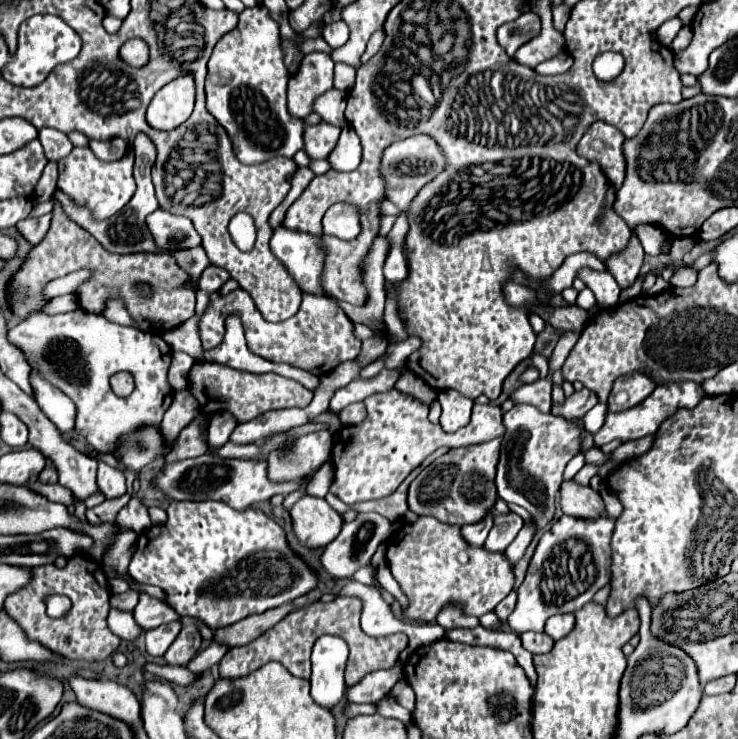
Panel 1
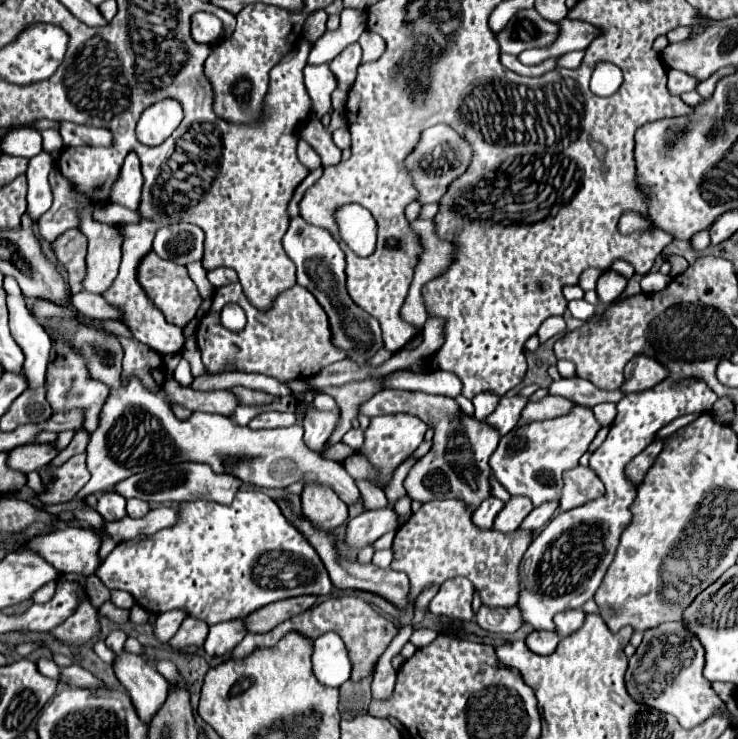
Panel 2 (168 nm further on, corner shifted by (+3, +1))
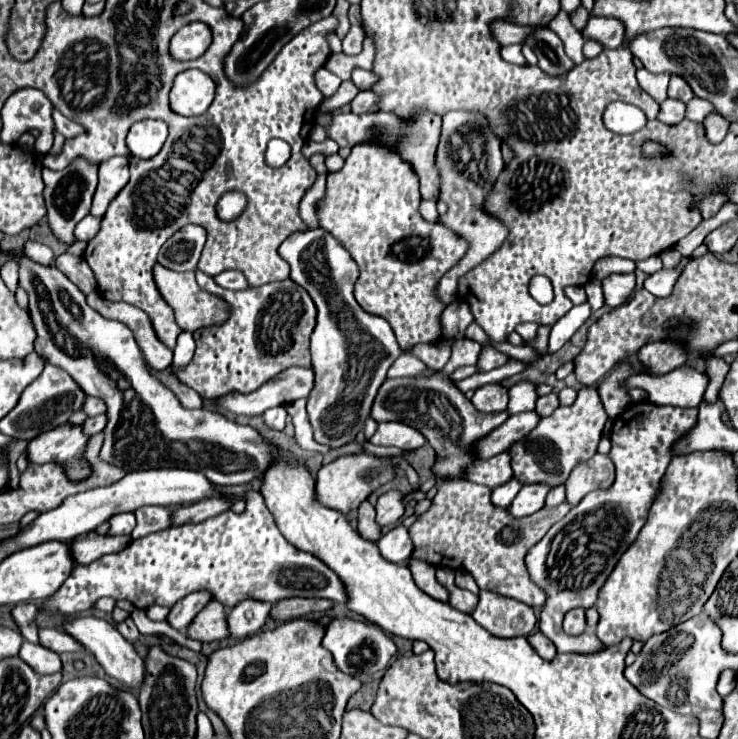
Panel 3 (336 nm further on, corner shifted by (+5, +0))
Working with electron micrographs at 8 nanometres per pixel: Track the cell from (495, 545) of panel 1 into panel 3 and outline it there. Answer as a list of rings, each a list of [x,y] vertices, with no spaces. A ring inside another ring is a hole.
[[[523,486],[515,500],[509,506],[509,514],[513,518],[525,518],[535,514],[537,510],[543,508],[545,496],[547,496],[547,486]]]

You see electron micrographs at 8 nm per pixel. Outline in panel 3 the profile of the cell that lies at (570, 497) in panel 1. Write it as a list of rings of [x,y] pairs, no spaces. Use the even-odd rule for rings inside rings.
[[[595,454],[591,460],[581,462],[571,470],[565,482],[567,502],[571,506],[577,506],[589,492],[611,486],[613,478],[615,478],[613,462],[603,454]]]

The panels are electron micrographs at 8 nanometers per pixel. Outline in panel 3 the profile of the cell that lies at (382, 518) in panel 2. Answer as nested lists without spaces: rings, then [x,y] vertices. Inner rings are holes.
[[[385,492],[379,500],[377,500],[377,518],[375,522],[381,526],[381,528],[387,528],[387,526],[395,526],[403,512],[405,512],[405,506],[401,502],[403,494],[401,492]]]

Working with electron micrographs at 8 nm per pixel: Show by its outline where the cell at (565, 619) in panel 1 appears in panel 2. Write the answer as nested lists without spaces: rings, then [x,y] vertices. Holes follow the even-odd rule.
[[[573,609],[573,611],[565,611],[565,613],[557,613],[555,617],[555,625],[557,625],[557,635],[565,637],[575,633],[585,621],[585,613],[583,609]]]

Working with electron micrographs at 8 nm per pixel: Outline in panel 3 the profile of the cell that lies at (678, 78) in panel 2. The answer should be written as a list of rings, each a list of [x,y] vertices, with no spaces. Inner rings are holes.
[[[665,98],[661,102],[661,110],[659,110],[659,120],[667,122],[667,124],[675,124],[681,122],[685,118],[685,104],[677,98]]]

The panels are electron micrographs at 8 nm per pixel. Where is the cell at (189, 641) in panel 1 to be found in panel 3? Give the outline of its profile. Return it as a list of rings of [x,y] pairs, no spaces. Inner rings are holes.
[[[209,602],[187,626],[187,636],[199,642],[213,642],[227,638],[227,624],[225,624],[227,612],[219,602]]]

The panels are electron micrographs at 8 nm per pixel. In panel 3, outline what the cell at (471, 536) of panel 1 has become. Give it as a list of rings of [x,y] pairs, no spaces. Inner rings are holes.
[[[511,478],[511,482],[507,482],[507,486],[499,486],[499,490],[493,490],[493,494],[491,494],[493,506],[497,506],[497,508],[507,508],[507,506],[513,502],[513,498],[517,496],[517,490],[519,490],[519,488],[521,488],[519,482],[515,482],[515,480]]]

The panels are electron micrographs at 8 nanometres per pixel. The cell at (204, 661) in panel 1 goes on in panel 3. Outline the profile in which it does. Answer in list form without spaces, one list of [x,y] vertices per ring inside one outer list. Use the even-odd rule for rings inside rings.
[[[239,602],[235,610],[227,614],[227,630],[231,640],[243,640],[257,634],[267,622],[267,610],[273,604],[269,602]]]

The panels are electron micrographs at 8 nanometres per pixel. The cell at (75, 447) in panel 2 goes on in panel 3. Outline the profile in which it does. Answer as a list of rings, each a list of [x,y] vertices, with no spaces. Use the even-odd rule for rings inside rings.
[[[101,414],[101,416],[95,416],[95,418],[87,418],[85,422],[83,422],[83,432],[87,434],[87,436],[93,436],[93,434],[97,434],[97,432],[101,432],[103,430],[103,426],[107,424],[105,422],[105,414]]]

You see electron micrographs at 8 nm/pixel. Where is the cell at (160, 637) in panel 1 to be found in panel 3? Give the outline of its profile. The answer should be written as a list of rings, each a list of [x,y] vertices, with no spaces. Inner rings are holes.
[[[199,592],[199,594],[189,594],[185,598],[181,598],[169,612],[167,622],[171,628],[175,630],[185,630],[189,626],[189,622],[195,618],[195,614],[209,602],[211,598],[207,598],[207,594]]]

